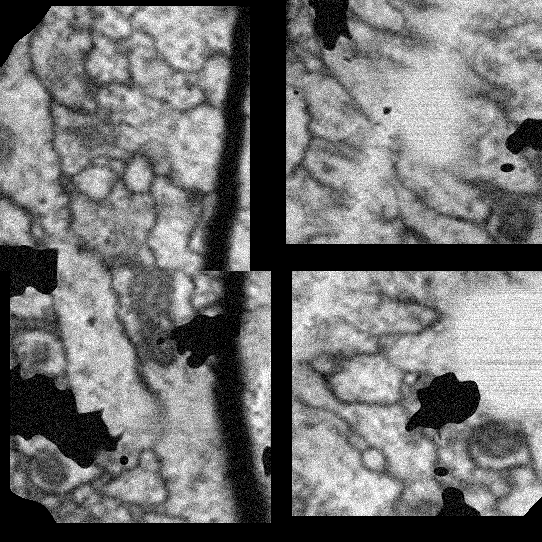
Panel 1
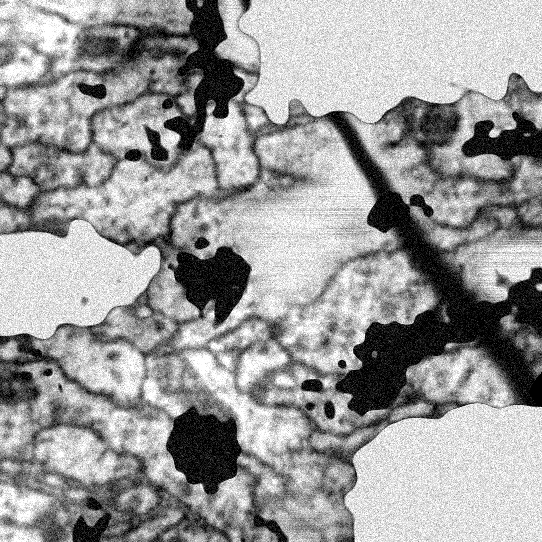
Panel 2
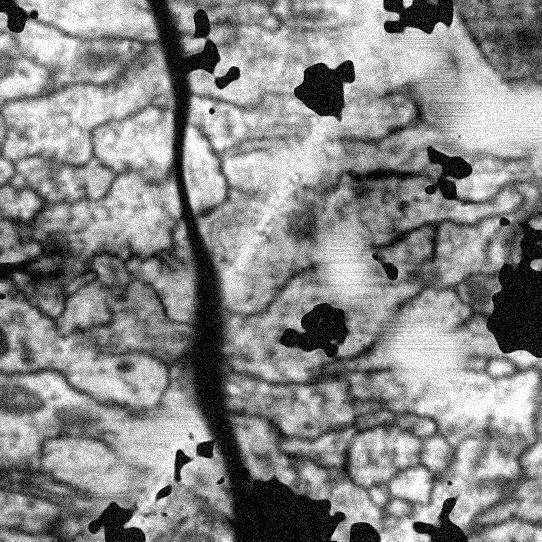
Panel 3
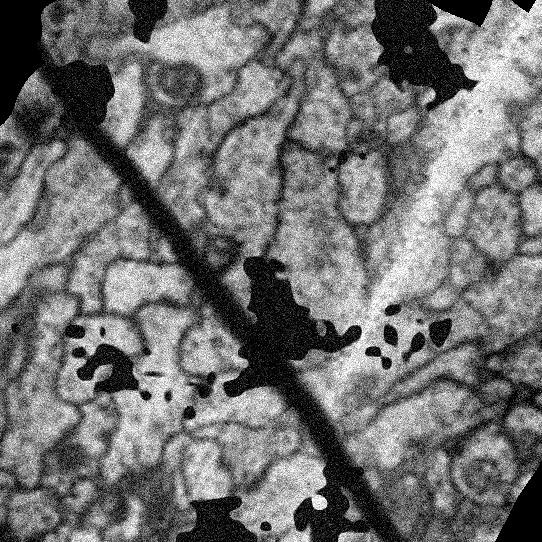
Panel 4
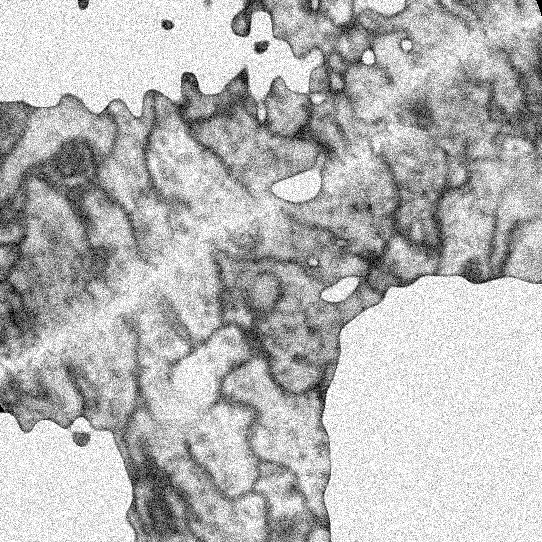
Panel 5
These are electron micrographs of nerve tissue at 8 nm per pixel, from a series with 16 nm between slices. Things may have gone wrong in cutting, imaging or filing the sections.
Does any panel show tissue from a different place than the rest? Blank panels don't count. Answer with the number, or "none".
none

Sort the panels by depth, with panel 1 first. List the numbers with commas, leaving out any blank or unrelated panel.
1, 3, 2, 5, 4

